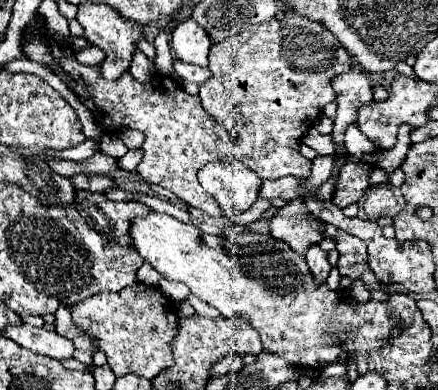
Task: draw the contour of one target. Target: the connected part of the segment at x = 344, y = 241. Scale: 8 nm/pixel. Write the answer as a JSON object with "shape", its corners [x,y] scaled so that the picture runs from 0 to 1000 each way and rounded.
{"shape":[[[756,577],[737,582],[737,608],[769,618],[769,633],[765,633],[774,644],[769,690],[774,690],[779,710],[797,710],[806,721],[824,715],[842,746],[874,741],[874,731],[861,721],[861,710],[842,695],[838,628],[824,613],[815,613],[788,592],[774,592],[769,582],[756,582]]]}

